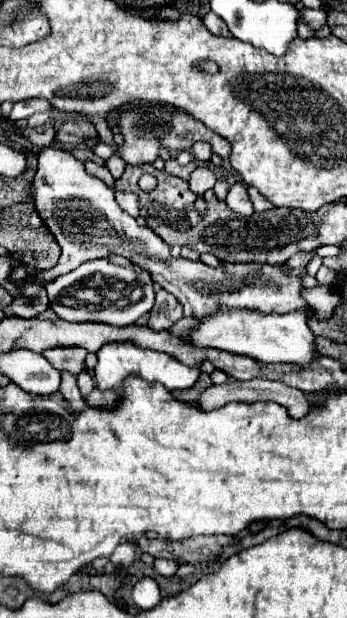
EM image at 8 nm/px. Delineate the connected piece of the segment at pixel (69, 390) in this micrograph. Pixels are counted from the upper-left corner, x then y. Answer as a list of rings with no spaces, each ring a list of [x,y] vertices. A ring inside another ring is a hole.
[[[62,372],[62,386],[60,386],[60,394],[62,398],[68,400],[68,404],[76,404],[76,402],[82,402],[82,394],[78,390],[78,384],[76,384],[76,376],[70,374],[70,372]]]

